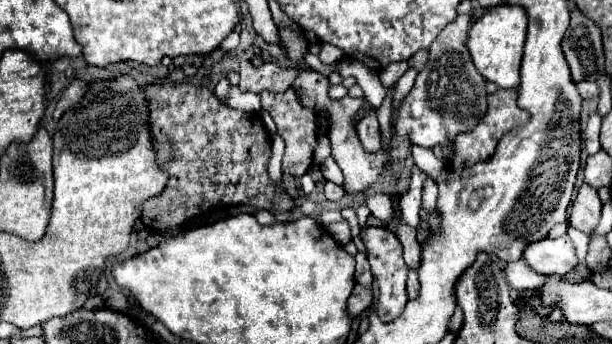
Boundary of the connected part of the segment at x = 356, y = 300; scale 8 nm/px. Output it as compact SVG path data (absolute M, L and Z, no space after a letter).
M355 286L353 292L351 292L351 296L349 296L349 300L347 300L347 312L349 312L349 316L351 318L361 316L361 312L367 310L367 306L371 304L371 300L373 298L371 298L369 290L365 290L363 286Z

